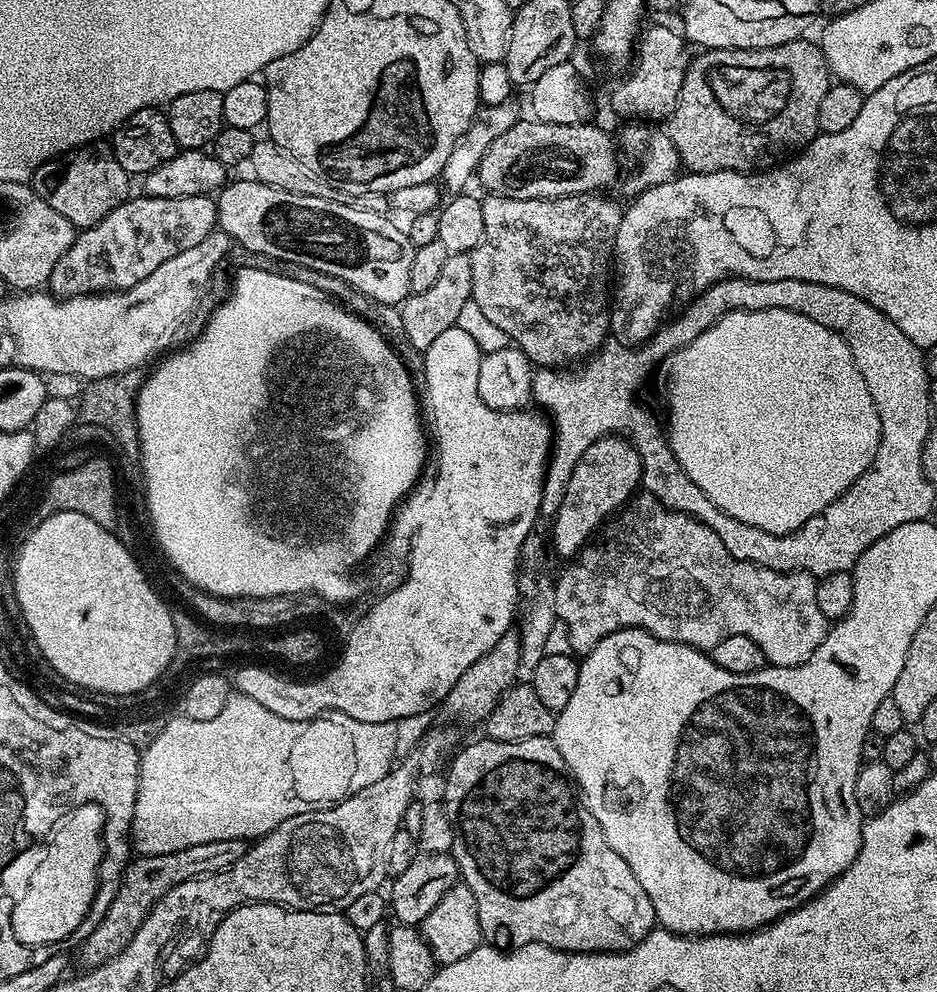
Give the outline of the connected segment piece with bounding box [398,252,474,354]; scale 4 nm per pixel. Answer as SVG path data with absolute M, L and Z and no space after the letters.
M453 252L448 255L443 263L442 274L430 290L422 293L412 292L404 297L399 305L400 328L408 339L410 347L416 354L422 354L439 338L445 330L457 327L458 316L466 301L472 299L472 287L474 286L474 274L470 270L470 262L473 257L467 252Z

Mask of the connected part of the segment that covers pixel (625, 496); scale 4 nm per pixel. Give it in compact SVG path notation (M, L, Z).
M609 434L596 440L578 462L578 466L574 466L570 482L566 482L562 502L551 521L552 544L557 554L563 558L575 557L600 531L605 521L615 517L640 487L640 456L632 441L620 434Z

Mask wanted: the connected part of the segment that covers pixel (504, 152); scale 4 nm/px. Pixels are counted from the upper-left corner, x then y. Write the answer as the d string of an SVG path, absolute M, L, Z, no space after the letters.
M521 118L486 150L480 163L478 184L485 188L485 193L519 200L596 194L615 182L620 164L613 133L611 136L596 122L558 126L535 118Z

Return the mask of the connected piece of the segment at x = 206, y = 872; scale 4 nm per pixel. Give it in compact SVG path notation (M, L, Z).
M222 838L218 842L198 842L198 846L174 850L174 854L137 855L132 858L121 880L121 888L115 895L114 902L110 903L110 908L106 910L101 924L78 948L80 960L85 964L83 967L91 970L99 964L105 964L107 960L113 960L127 946L130 938L134 938L150 910L165 894L174 890L174 886L225 872L227 868L234 866L234 862L238 862L238 858L247 854L249 847L249 841Z

